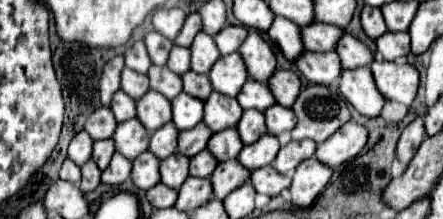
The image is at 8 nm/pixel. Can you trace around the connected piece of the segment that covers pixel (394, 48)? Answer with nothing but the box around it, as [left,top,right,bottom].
[376,32,410,60]

